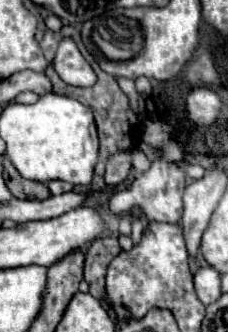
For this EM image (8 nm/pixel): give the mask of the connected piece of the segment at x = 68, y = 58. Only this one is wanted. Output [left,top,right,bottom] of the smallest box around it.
[53,38,96,87]

